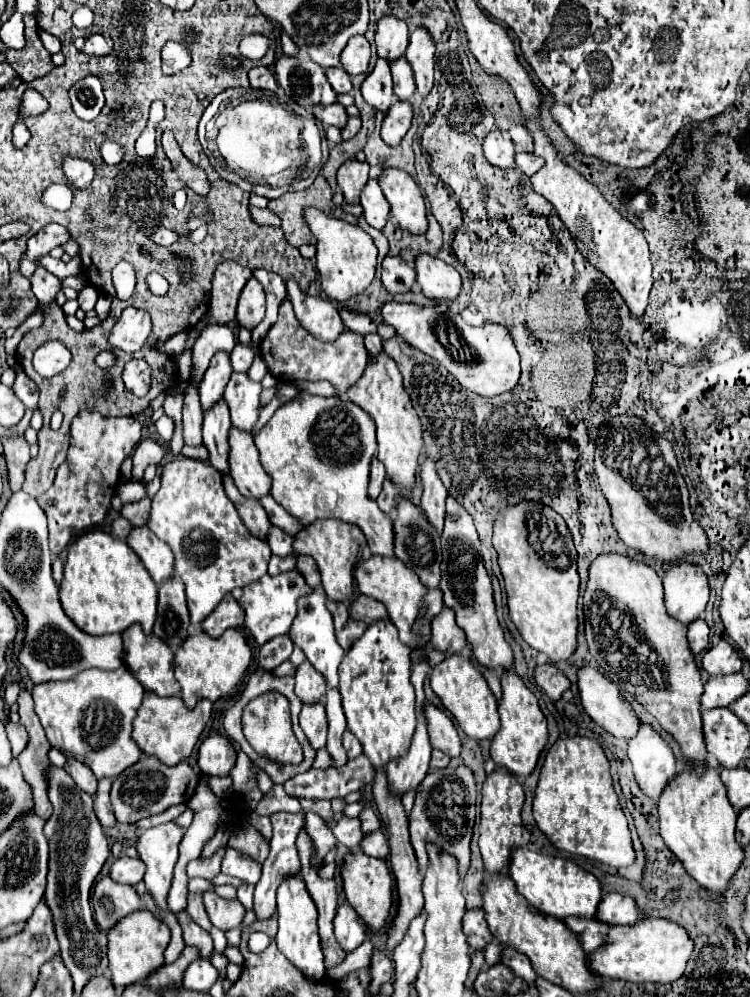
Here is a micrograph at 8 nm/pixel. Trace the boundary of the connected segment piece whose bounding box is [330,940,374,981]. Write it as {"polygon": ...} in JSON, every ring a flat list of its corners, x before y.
{"polygon":[[365,940,360,947,346,955,346,959,344,959,342,965,338,965,336,969,330,971,330,977,332,977,334,981,338,981,338,979,342,979,346,973,350,973,350,971,368,967,368,965,370,965,370,959,372,959,372,951,374,951,372,941]]}

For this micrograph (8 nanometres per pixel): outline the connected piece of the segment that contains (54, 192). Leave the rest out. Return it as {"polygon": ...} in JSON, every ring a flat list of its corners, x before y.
{"polygon":[[52,184,42,195,41,202,46,203,45,199,58,198,58,210,65,211,72,205,73,189,68,184]]}

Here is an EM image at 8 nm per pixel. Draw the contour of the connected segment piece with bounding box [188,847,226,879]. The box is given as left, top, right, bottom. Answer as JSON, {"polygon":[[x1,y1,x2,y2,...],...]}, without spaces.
{"polygon":[[220,847,212,857,202,857,196,861,188,863,188,877,204,877,204,879,214,879,220,875,220,865,224,859,226,847]]}

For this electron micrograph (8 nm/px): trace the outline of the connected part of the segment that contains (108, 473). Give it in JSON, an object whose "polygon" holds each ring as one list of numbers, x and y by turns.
{"polygon":[[82,411,72,420,70,426,70,449,68,459,58,467,56,481,47,493,38,497,40,507,46,515,50,515,50,551,58,555,74,535,82,535,92,525,102,525,110,511,110,499,120,481,120,463,134,451,140,441,140,421,134,417,102,417,100,413]]}

